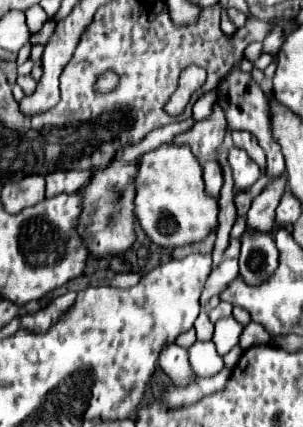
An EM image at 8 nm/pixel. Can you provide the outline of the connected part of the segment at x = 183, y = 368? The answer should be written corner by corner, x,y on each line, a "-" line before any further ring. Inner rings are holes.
175,343
165,347
159,359
159,365
171,377
173,383
193,383
197,379
197,373
191,369
191,363
189,363
187,349

